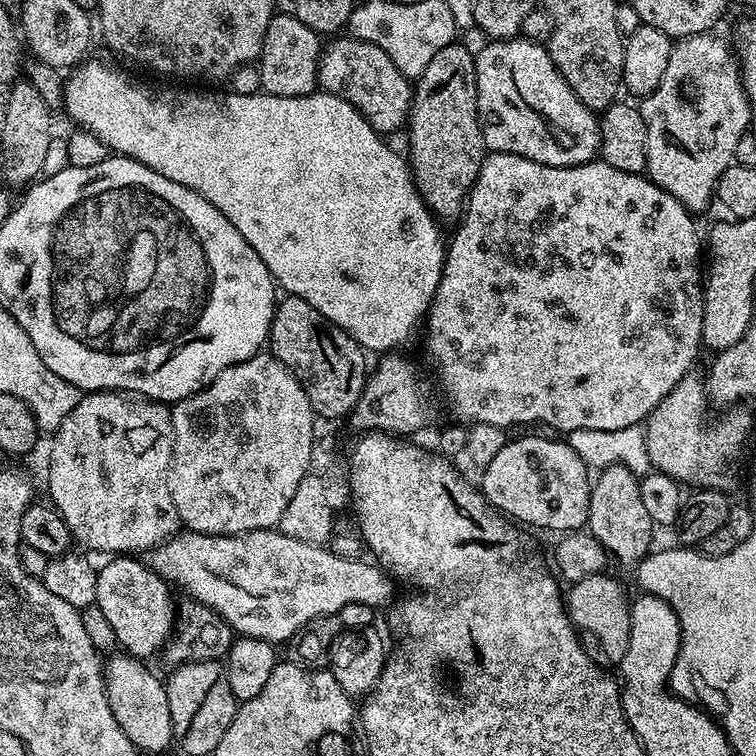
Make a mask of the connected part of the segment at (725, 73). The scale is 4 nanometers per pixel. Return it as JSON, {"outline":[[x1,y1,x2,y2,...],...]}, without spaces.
{"outline":[[712,32,677,39,672,45,670,62,662,82,651,94,639,101,638,107,646,122,646,175,659,188,666,190,682,206,693,214,704,212,708,203,713,203,716,183,734,162,734,150,738,138,748,131,748,123,754,116,748,95,744,89,742,69,737,53,728,49,722,37]]}

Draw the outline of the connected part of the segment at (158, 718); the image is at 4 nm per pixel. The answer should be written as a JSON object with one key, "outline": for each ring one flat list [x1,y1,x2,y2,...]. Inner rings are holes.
{"outline":[[112,654,104,664,104,685,114,710,114,722,122,726,122,734,130,738,132,745,141,753,164,752,174,744,170,722,170,702,166,702,165,681,159,680,143,659,127,654]]}

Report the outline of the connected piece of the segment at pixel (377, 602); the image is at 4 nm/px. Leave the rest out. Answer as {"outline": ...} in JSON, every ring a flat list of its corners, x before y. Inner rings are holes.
{"outline":[[270,528,237,536,207,536,201,532,180,530,156,545,146,556,149,568,153,568,169,585,180,587,185,597,213,608,232,627,233,633,269,642,287,642,299,628,306,626,306,622,319,616,337,615,342,606,361,604,380,610,383,604,391,605,394,589,391,575,375,563,367,564,366,560,342,558,334,554,331,547,298,542,298,538,290,538]]}

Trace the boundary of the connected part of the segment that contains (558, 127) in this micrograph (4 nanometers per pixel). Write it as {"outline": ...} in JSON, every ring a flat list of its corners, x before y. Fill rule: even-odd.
{"outline":[[523,38,492,40,476,57,476,105,488,152,505,152,542,162,546,166,569,168,589,164,600,151,600,121,597,113,579,100,566,78,551,60,547,47]]}

